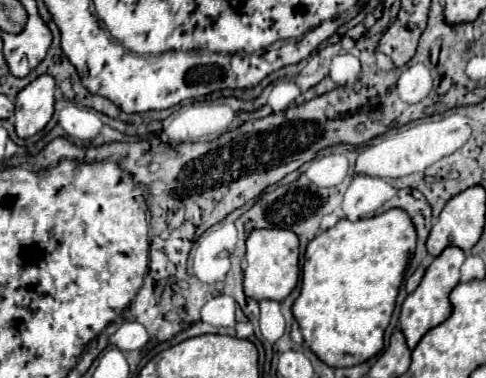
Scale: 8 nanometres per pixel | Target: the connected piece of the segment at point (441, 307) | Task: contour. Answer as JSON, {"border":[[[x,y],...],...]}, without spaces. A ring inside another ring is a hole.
{"border":[[[456,245],[446,247],[446,249],[444,249],[438,257],[434,257],[432,263],[426,267],[426,273],[424,273],[424,277],[422,277],[418,289],[416,289],[414,293],[410,293],[410,295],[404,299],[402,311],[400,311],[400,329],[402,329],[402,333],[404,333],[404,337],[406,337],[406,343],[410,345],[410,349],[416,347],[416,343],[420,341],[420,337],[422,337],[428,329],[432,329],[432,327],[436,327],[436,325],[440,325],[442,321],[448,319],[448,315],[450,315],[450,311],[452,311],[452,309],[450,309],[448,295],[450,295],[450,291],[458,285],[460,267],[462,267],[464,259],[466,259],[466,253],[464,253],[460,247],[456,247]]]}

